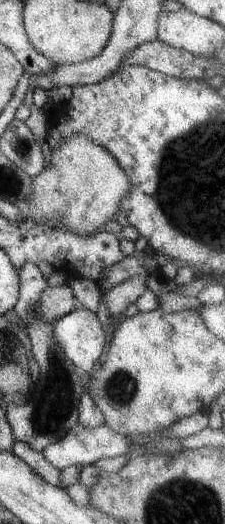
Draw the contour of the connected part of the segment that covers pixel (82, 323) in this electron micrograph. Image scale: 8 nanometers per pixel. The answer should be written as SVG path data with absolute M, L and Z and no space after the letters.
M75 307L53 323L52 337L79 373L89 373L102 353L105 333L96 313Z

